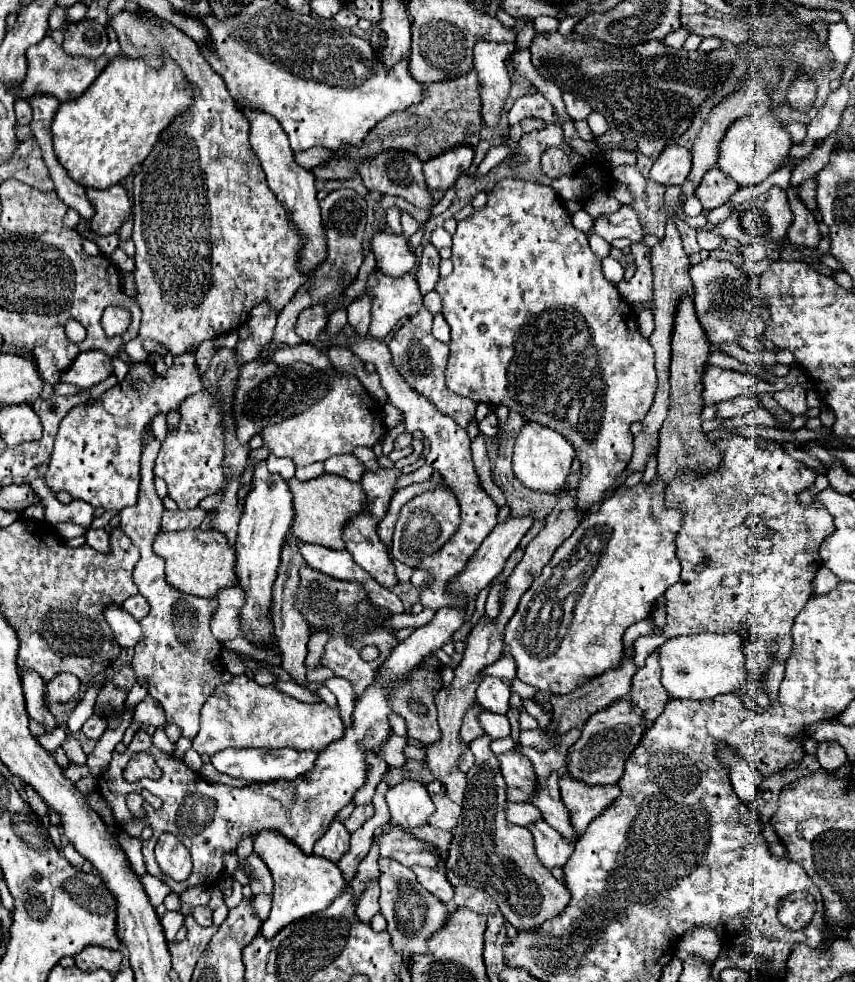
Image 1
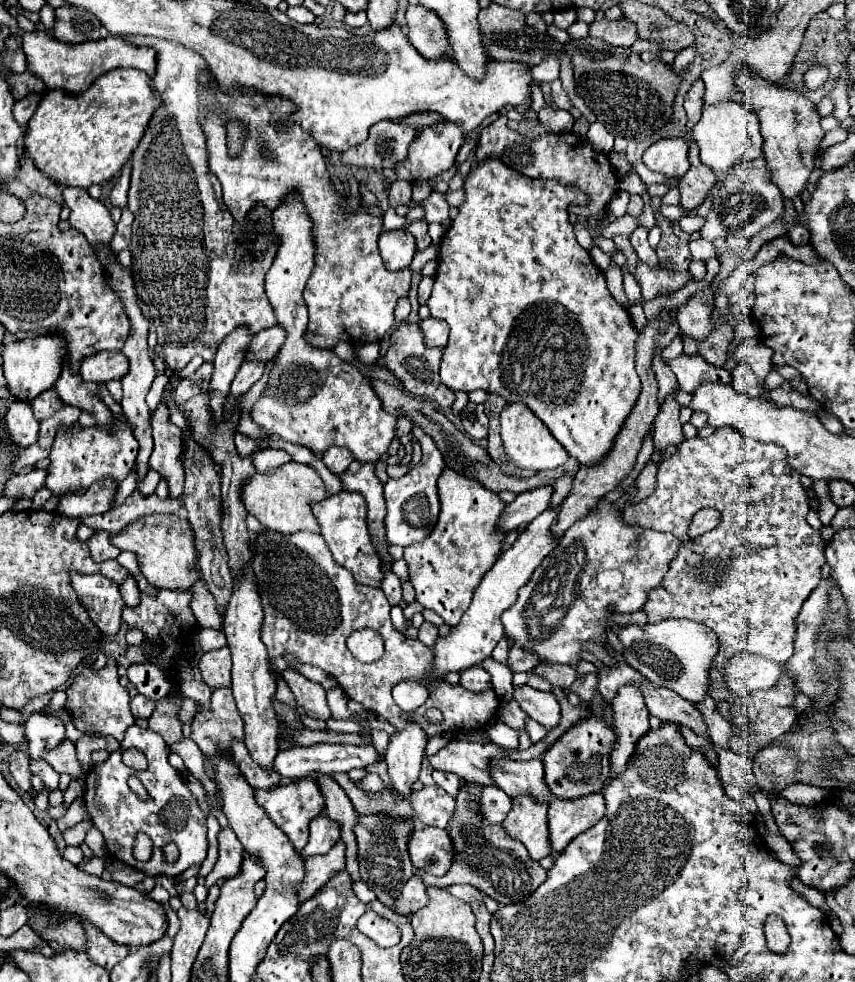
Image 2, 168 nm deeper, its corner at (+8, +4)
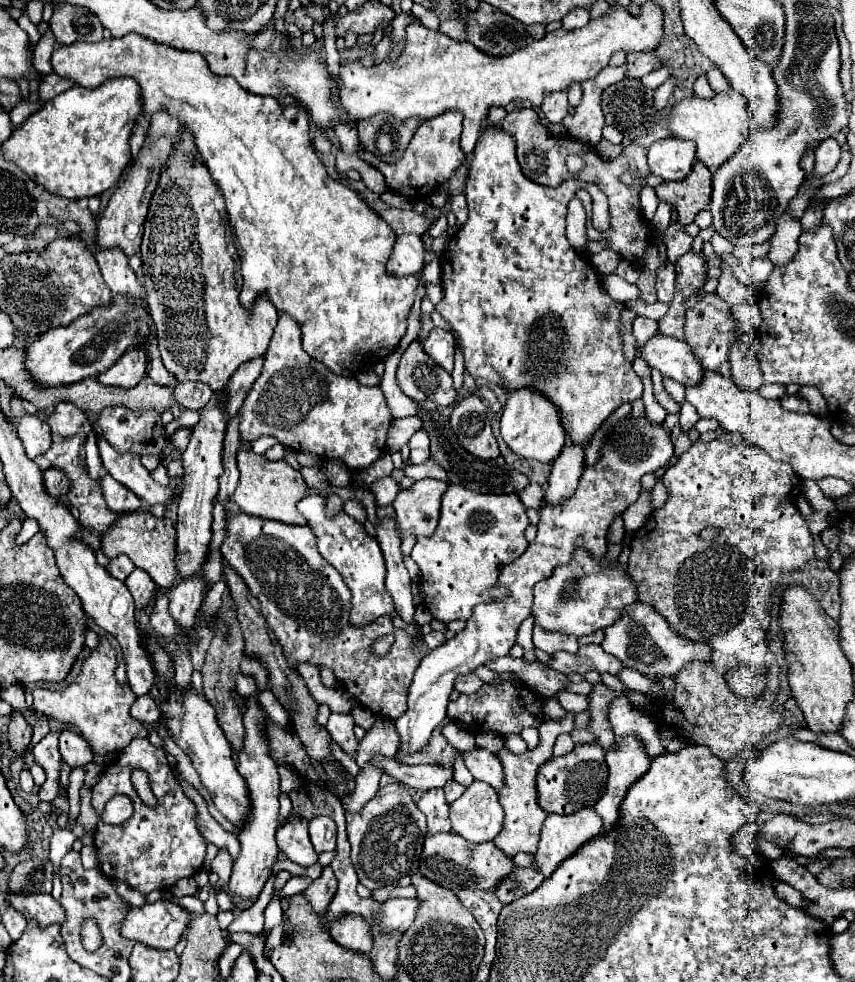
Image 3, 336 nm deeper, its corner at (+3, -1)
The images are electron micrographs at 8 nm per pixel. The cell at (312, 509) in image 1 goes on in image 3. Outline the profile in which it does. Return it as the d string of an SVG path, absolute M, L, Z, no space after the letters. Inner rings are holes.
M239 450L237 452L237 468L241 472L237 490L233 492L231 500L241 508L241 512L247 512L257 518L267 518L267 520L277 520L283 524L293 524L293 526L305 526L307 520L295 510L297 502L309 494L309 486L303 480L301 472L291 468L287 462L269 462L265 456L259 456L249 450Z

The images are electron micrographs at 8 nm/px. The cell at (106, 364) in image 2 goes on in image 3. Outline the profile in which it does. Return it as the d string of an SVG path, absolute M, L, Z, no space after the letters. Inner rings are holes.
M131 348L111 368L97 374L97 378L105 386L131 388L131 386L139 384L139 380L145 376L145 372L147 372L147 356L145 356L145 352L139 350L139 348Z

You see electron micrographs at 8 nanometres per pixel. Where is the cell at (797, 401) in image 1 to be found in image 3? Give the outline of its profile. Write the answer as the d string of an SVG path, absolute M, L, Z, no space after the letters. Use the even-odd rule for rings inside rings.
M785 394L779 402L781 402L781 406L785 410L791 410L791 412L809 412L809 404L803 398L799 398L797 394Z

